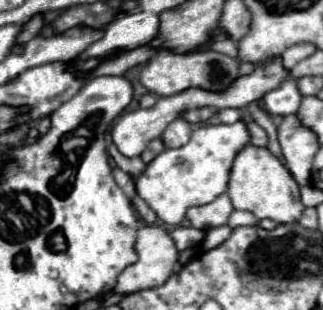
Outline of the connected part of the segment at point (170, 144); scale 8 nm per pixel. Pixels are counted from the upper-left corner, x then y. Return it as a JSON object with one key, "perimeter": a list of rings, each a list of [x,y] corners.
{"perimeter":[[[176,118],[164,130],[162,140],[164,140],[166,148],[180,148],[180,146],[188,144],[190,134],[192,134],[192,124],[188,124],[184,118]]]}

